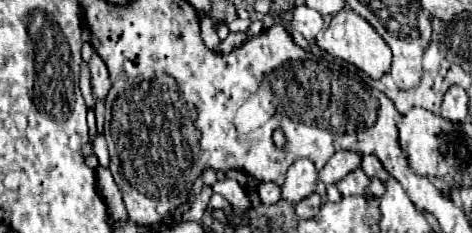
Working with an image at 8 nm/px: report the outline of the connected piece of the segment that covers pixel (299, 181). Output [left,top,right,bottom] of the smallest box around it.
[283,159,317,203]

